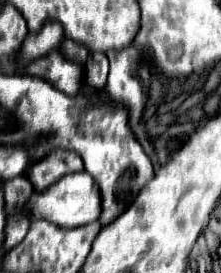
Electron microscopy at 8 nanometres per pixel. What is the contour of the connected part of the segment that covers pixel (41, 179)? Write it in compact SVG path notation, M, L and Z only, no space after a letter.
M55 149L53 153L49 153L49 157L43 157L35 165L31 165L31 169L25 173L25 177L33 183L33 187L37 191L43 191L59 177L81 171L81 169L83 169L83 161L77 153L65 151L65 149Z

